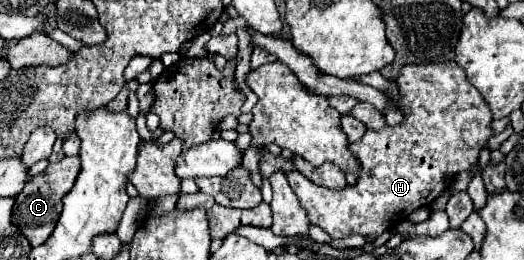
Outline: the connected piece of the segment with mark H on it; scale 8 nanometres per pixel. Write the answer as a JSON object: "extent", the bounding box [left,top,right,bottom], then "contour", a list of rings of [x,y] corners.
{"extent":[287,61,493,239],"contour":[[[451,61],[445,65],[425,65],[425,67],[405,65],[401,75],[397,77],[397,85],[403,93],[403,97],[399,99],[399,107],[405,113],[405,121],[399,127],[385,127],[383,131],[367,129],[359,141],[349,145],[353,155],[359,157],[359,163],[363,167],[363,173],[353,187],[333,191],[311,183],[299,171],[287,173],[289,185],[299,197],[301,207],[307,211],[309,223],[325,229],[335,239],[351,237],[355,233],[361,233],[365,237],[379,237],[381,233],[397,225],[401,219],[409,217],[415,209],[427,207],[433,199],[439,197],[443,189],[449,187],[453,175],[477,163],[479,149],[485,147],[489,137],[493,135],[491,133],[493,117],[489,113],[489,107],[479,95],[479,91],[467,81],[465,71],[457,63]]]}

